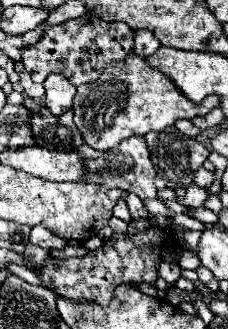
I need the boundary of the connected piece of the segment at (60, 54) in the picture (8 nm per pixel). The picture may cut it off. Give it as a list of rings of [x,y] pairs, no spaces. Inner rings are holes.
[[[82,16],[58,26],[50,26],[36,44],[24,48],[22,64],[34,82],[44,82],[46,76],[52,72],[64,74],[74,86],[96,82],[102,70],[110,62],[124,60],[134,48],[132,28],[128,28],[128,24],[124,22],[118,22],[118,26],[114,24],[116,22],[104,22],[104,20],[94,22],[92,18]]]

